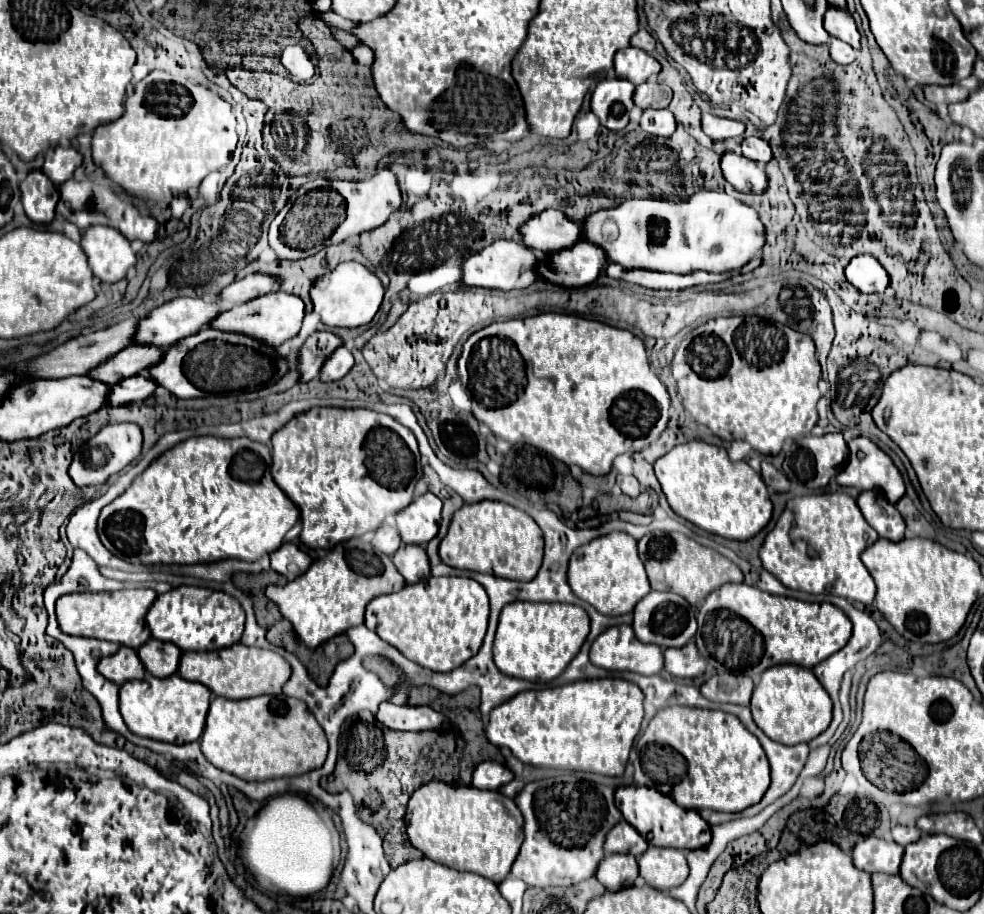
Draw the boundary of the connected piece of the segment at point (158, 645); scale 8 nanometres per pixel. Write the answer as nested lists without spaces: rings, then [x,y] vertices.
[[[148,639],[140,649],[138,657],[142,659],[146,671],[154,677],[170,677],[178,671],[178,659],[182,651],[172,643],[162,643],[158,639]]]

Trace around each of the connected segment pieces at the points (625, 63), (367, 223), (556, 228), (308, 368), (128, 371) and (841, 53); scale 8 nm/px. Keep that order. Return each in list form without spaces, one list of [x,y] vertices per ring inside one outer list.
[[[626,47],[614,55],[614,69],[616,69],[616,77],[628,79],[634,85],[640,85],[648,81],[652,75],[658,75],[660,63],[642,49]]]
[[[378,169],[378,173],[366,181],[330,181],[328,185],[334,187],[334,191],[342,195],[342,199],[346,199],[346,219],[342,219],[340,227],[334,227],[334,235],[326,239],[326,245],[340,243],[348,237],[354,237],[354,235],[360,235],[364,231],[372,231],[384,225],[388,221],[388,215],[398,211],[402,205],[398,181],[390,169]]]
[[[546,209],[522,223],[518,235],[524,245],[532,247],[532,251],[552,253],[572,247],[578,239],[582,239],[582,227],[566,219],[562,211]]]
[[[316,331],[312,333],[304,345],[298,349],[298,373],[300,373],[300,381],[312,381],[314,377],[318,377],[322,363],[326,361],[326,357],[338,347],[342,345],[340,337],[328,331]]]
[[[130,345],[122,351],[118,351],[118,355],[114,355],[114,359],[106,359],[106,363],[100,363],[98,367],[94,367],[94,371],[90,371],[88,377],[114,385],[114,383],[118,383],[126,377],[134,377],[140,371],[148,369],[150,365],[158,363],[160,357],[162,357],[162,351],[158,347]]]
[[[838,39],[830,41],[830,55],[838,65],[850,65],[856,59],[856,51],[848,43]]]

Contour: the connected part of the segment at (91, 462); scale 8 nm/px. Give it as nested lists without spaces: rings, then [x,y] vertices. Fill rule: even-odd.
[[[118,423],[118,425],[106,425],[102,431],[98,431],[86,445],[82,445],[68,467],[68,475],[74,481],[76,487],[88,487],[88,485],[102,485],[110,475],[122,471],[132,459],[140,455],[142,449],[142,433],[138,425],[134,423]]]

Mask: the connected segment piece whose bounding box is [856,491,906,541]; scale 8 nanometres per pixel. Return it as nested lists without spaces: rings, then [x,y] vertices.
[[[864,491],[858,495],[856,501],[864,519],[878,531],[880,537],[890,541],[900,541],[904,537],[904,519],[882,493]]]

